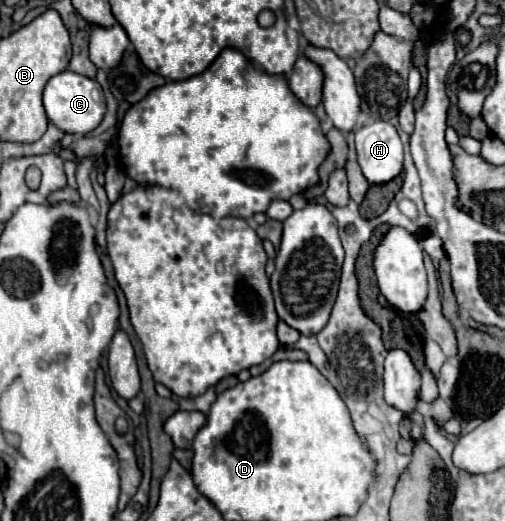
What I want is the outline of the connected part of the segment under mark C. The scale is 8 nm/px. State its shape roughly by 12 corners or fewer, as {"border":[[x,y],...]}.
{"border":[[73,71],[43,91],[57,129],[87,135],[105,115],[95,79]]}

